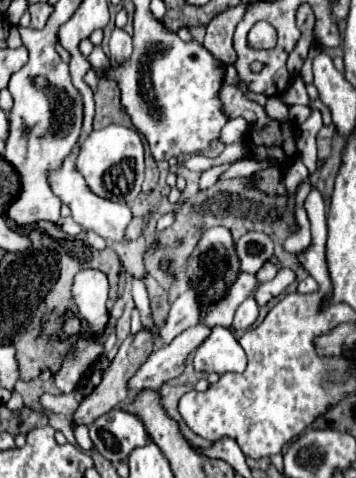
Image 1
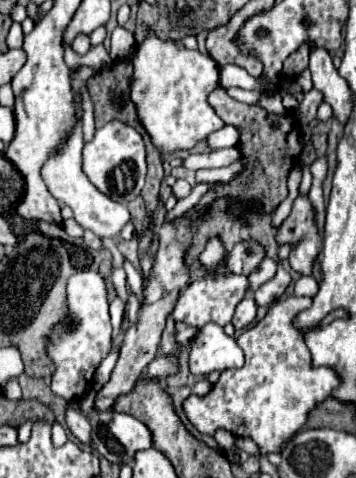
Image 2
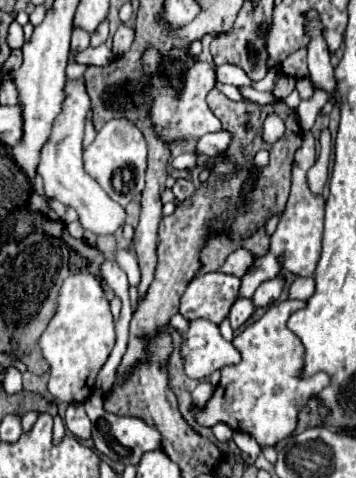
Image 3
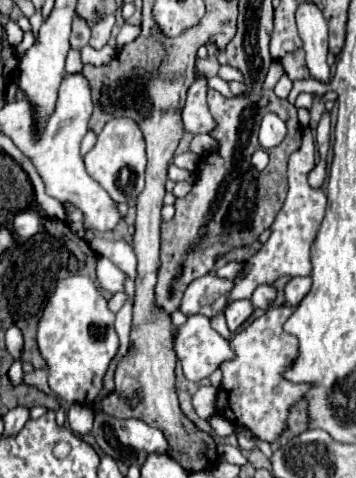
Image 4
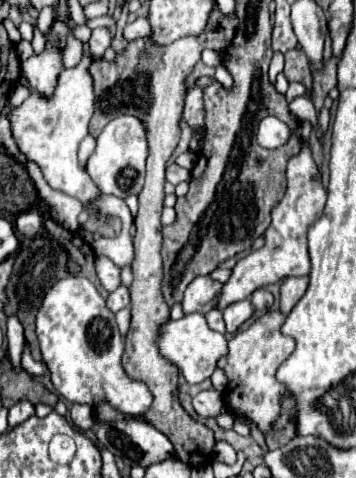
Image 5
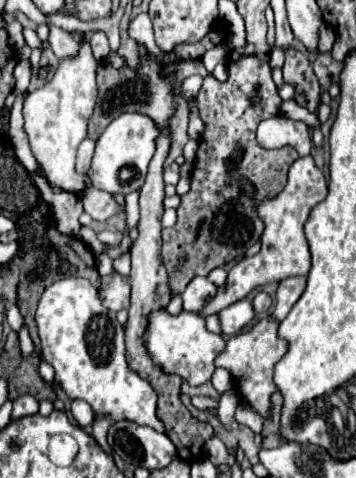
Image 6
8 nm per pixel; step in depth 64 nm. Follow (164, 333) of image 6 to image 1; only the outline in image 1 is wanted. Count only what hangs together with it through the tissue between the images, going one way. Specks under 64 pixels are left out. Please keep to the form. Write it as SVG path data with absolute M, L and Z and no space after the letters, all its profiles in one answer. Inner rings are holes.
M214 326L210 336L194 352L196 372L244 372L246 354L228 328Z

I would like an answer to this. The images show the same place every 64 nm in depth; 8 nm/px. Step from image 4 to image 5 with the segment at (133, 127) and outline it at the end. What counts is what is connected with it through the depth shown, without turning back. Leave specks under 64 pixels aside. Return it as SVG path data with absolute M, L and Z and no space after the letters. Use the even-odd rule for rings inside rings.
M122 114L106 124L102 134L98 136L98 144L94 154L88 160L86 172L94 180L94 184L104 194L112 194L118 198L126 198L130 194L138 194L144 186L144 166L148 158L148 140L144 122L136 116Z

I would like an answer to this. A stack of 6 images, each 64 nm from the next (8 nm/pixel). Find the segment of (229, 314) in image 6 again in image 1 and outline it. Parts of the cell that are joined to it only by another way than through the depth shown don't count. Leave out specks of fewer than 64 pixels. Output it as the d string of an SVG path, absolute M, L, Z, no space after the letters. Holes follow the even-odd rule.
M248 296L236 310L236 316L234 316L234 322L232 322L232 328L234 330L246 330L250 328L258 318L258 304L254 300L254 296Z

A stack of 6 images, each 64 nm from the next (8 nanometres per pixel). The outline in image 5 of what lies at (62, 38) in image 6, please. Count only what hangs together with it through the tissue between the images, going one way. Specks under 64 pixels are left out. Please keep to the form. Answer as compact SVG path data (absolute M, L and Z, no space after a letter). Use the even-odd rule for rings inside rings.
M72 32L68 34L68 38L66 38L66 48L60 50L60 56L62 56L62 64L64 64L66 68L72 68L72 66L76 66L76 64L80 62L80 58L82 58L82 42L76 40L76 38L72 36Z

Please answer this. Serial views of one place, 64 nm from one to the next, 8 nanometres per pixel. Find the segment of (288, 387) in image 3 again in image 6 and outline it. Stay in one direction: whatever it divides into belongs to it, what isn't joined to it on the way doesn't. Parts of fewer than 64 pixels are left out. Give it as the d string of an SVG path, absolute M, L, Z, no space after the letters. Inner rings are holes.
M268 316L266 320L260 320L258 324L254 324L250 332L246 334L242 332L230 338L224 352L216 358L216 366L226 368L234 376L234 386L242 394L242 400L248 402L258 414L262 414L262 418L270 414L270 394L276 392L276 386L272 382L274 364L288 350L288 342L280 340L276 332L278 332L278 322L272 316Z

